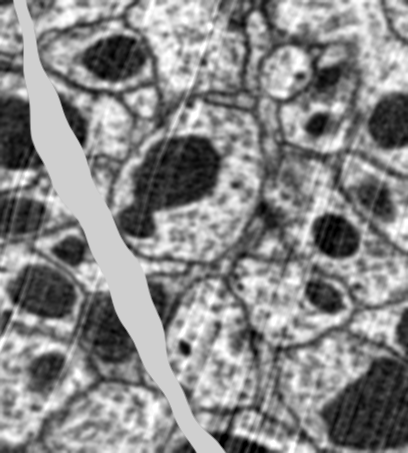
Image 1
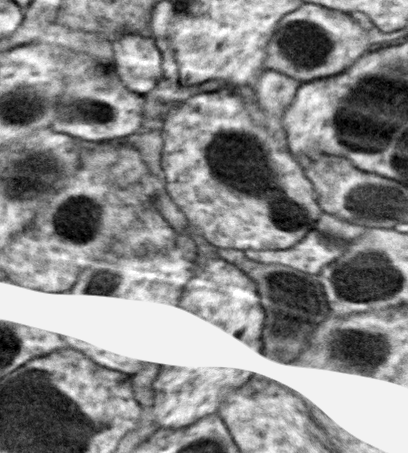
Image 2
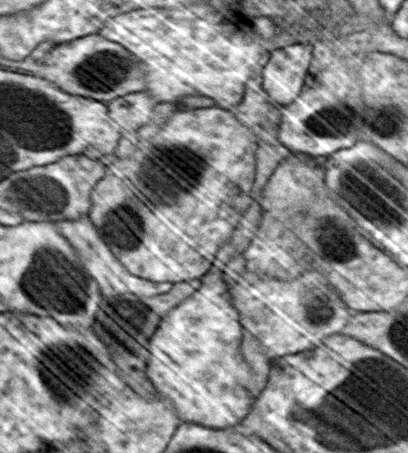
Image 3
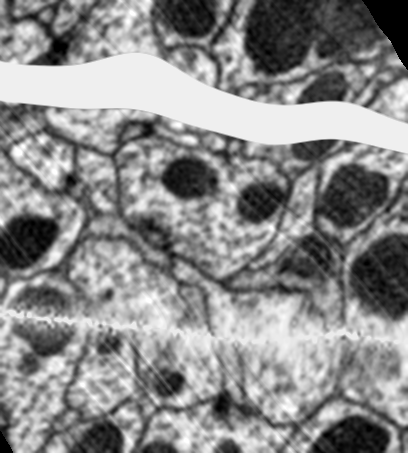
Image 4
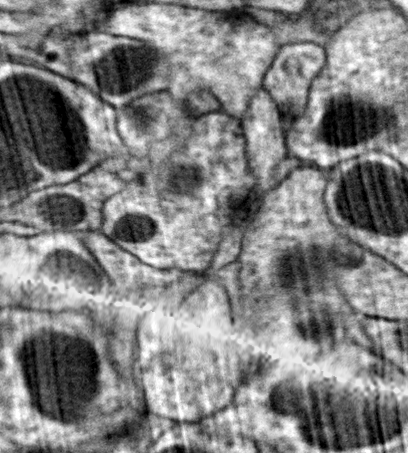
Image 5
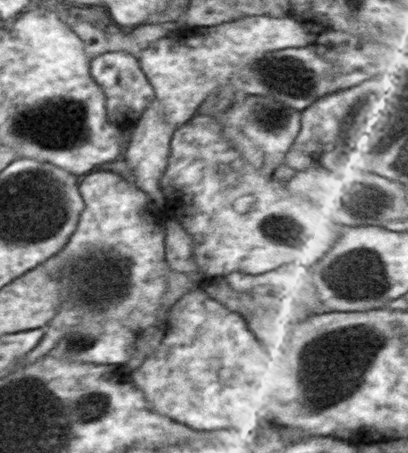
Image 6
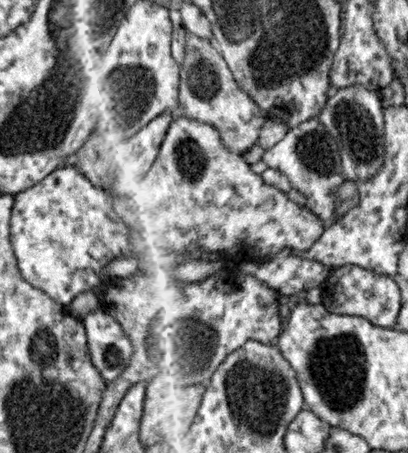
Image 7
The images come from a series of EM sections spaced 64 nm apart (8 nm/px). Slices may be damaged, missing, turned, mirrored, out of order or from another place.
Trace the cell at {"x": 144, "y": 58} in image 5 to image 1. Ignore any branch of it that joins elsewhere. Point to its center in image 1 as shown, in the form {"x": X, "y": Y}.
{"x": 107, "y": 58}

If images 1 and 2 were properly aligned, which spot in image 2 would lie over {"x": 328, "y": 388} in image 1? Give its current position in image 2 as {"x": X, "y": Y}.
{"x": 87, "y": 404}

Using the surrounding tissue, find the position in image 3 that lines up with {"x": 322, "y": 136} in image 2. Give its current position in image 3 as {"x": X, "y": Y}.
{"x": 83, "y": 140}

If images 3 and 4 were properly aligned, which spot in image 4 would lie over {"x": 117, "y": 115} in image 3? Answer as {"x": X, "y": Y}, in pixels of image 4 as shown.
{"x": 206, "y": 65}

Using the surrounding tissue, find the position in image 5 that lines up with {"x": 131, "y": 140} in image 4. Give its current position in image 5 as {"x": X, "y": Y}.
{"x": 212, "y": 114}

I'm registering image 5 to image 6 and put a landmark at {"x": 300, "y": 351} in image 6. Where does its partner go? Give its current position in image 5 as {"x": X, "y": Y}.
{"x": 99, "y": 359}

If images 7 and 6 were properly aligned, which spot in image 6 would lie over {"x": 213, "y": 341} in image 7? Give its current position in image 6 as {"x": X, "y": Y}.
{"x": 95, "y": 245}

